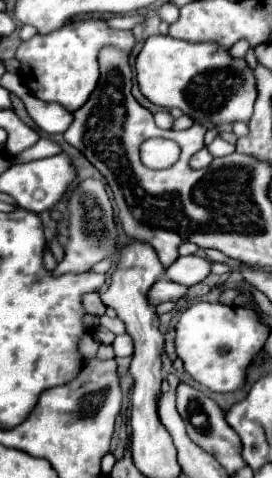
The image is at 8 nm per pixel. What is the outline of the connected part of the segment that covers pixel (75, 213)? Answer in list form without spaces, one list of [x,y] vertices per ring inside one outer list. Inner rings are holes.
[[[83,180],[69,198],[69,244],[65,248],[65,258],[57,268],[53,270],[53,276],[63,274],[79,274],[87,272],[95,262],[111,256],[117,244],[117,232],[113,222],[113,206],[109,202],[109,196],[105,192],[105,186],[101,180]]]

